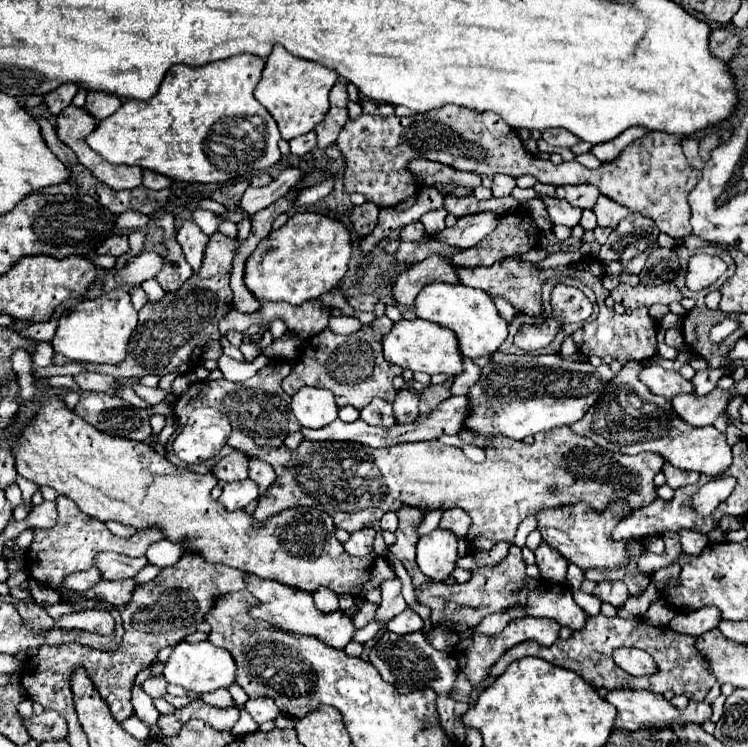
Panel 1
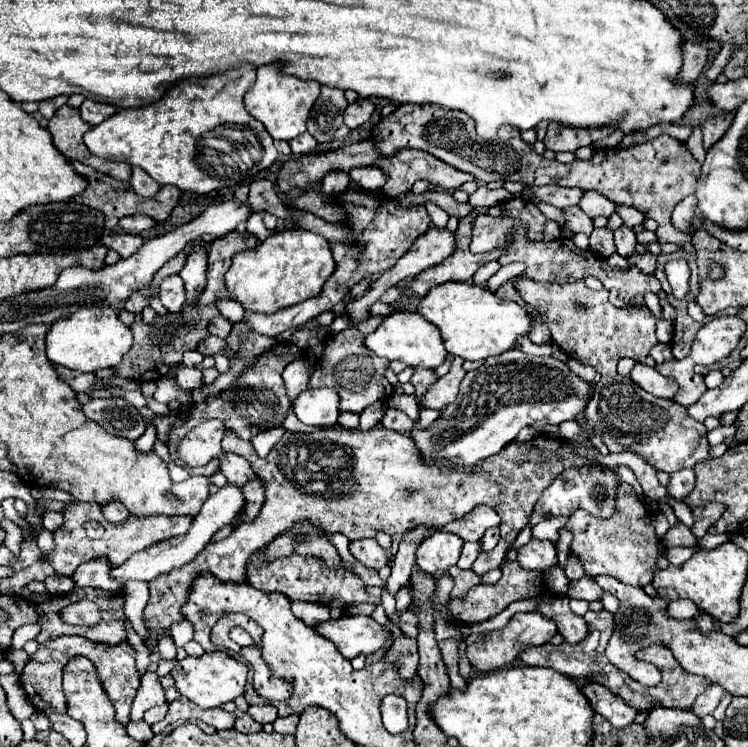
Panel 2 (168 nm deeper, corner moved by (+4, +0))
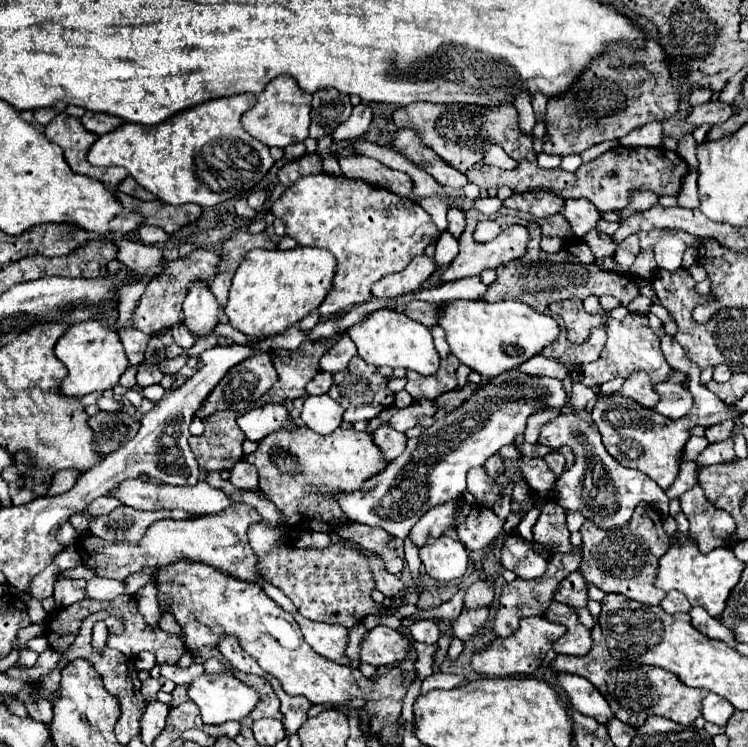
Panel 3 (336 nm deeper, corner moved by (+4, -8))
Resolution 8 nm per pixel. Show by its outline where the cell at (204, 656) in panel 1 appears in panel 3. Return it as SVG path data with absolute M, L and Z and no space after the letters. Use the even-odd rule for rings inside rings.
M203 674L189 688L189 698L199 706L205 724L245 720L259 704L259 694L235 676Z

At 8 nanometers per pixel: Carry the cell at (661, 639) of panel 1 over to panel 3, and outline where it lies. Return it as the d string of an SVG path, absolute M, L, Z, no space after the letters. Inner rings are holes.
M595 626L595 630L591 632L591 638L593 638L593 648L589 654L557 656L553 660L553 670L587 678L605 696L615 718L637 728L637 726L641 726L641 722L645 722L645 718L649 718L653 714L665 716L681 726L689 726L695 722L697 716L701 716L701 702L707 696L707 690L689 688L675 674L661 670L659 666L625 664L625 662L615 660L605 646L605 638L603 638L599 626Z

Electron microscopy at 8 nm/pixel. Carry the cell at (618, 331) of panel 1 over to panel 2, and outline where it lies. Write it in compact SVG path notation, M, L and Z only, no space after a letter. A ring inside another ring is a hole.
M523 276L511 280L515 290L521 294L523 302L537 310L537 316L547 324L551 330L553 340L573 358L579 358L585 364L591 364L601 376L613 378L617 374L617 362L625 356L637 360L639 364L655 366L655 360L649 356L651 346L657 344L655 338L655 318L643 306L635 308L617 308L609 302L609 292L599 290L593 292L587 288L585 280L569 282L561 286L561 292L549 292L547 282L535 282ZM575 302L585 304L585 310L577 310Z

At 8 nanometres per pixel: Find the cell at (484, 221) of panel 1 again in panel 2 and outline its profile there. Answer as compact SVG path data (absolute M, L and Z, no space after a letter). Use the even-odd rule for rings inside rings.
M429 228L425 234L421 234L421 236L413 242L413 246L409 248L409 252L407 252L405 256L401 256L399 262L397 262L393 268L385 270L385 272L371 284L371 288L369 288L369 292L367 292L365 296L355 298L355 302L349 304L347 314L355 320L355 324L361 322L361 320L365 320L365 318L369 316L371 304L377 302L379 296L381 296L387 288L391 288L391 286L395 286L395 284L399 284L399 282L411 280L411 278L415 278L417 274L421 274L423 270L427 270L427 268L431 268L431 266L443 262L447 256L451 256L451 254L455 252L455 248L457 248L457 246L455 246L455 236L457 236L457 232L449 232L447 228Z

